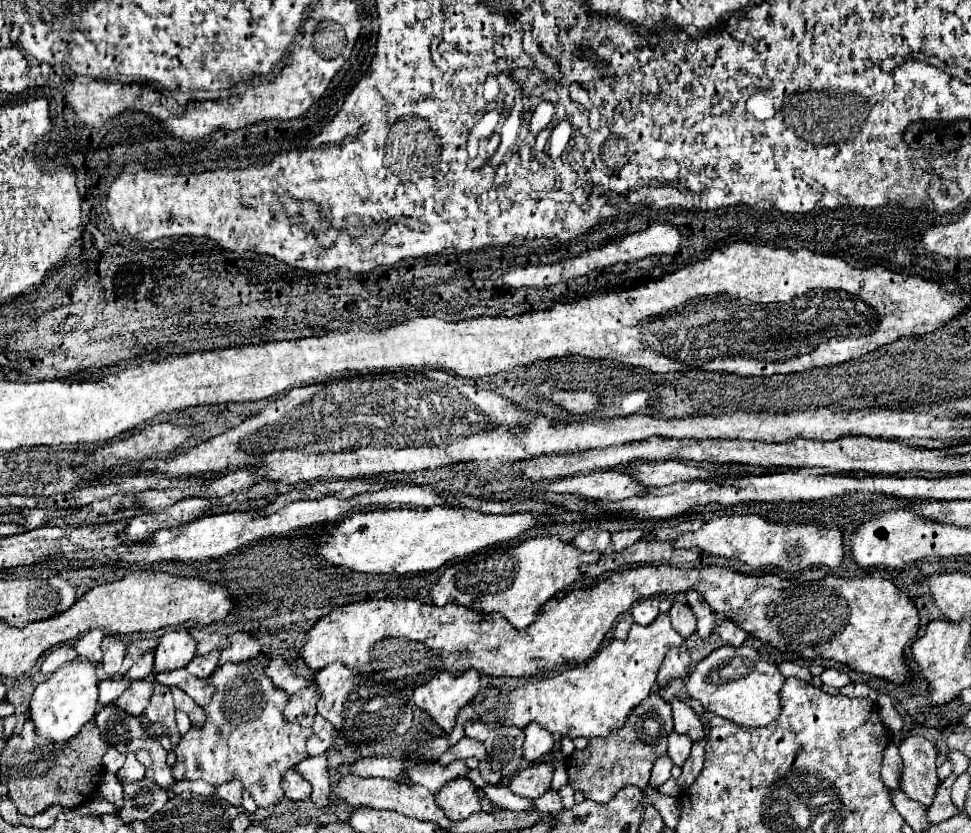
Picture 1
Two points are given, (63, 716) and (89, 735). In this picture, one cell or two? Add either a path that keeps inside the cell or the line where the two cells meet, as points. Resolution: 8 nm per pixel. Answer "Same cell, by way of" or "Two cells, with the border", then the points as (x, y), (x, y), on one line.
Two cells, with the border (66, 743), (81, 730), (81, 727), (84, 727), (85, 723), (94, 719)

